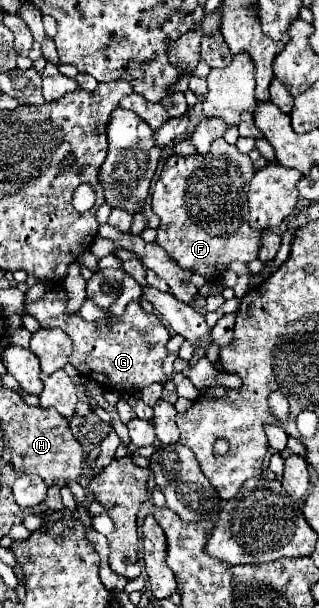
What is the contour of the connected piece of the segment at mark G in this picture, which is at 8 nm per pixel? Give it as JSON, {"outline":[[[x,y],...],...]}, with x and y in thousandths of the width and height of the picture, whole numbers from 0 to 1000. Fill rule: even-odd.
{"outline":[[[163,474],[125,493],[82,497],[75,513],[107,520],[125,530],[125,536],[194,539],[226,556],[232,576],[219,582],[219,599],[251,615],[276,622],[320,618],[339,635],[357,635],[376,645],[439,645],[483,628],[520,632],[533,625],[533,618],[514,618],[514,609],[508,609],[514,589],[527,586],[520,566],[533,559],[533,549],[489,516],[451,513],[439,497],[408,497],[389,516],[364,523],[270,530],[251,523],[245,513],[213,516],[207,497],[213,497],[213,487],[201,474]]]}

